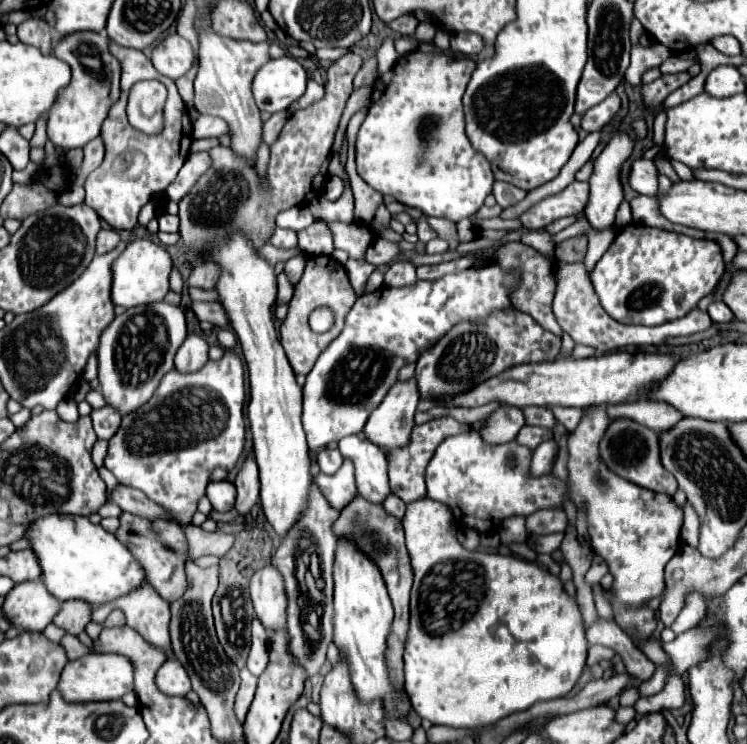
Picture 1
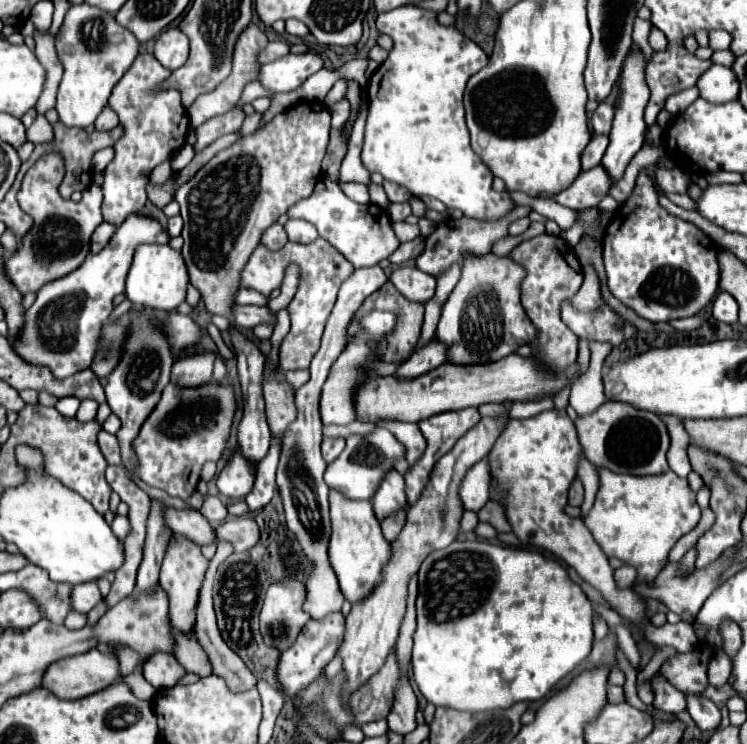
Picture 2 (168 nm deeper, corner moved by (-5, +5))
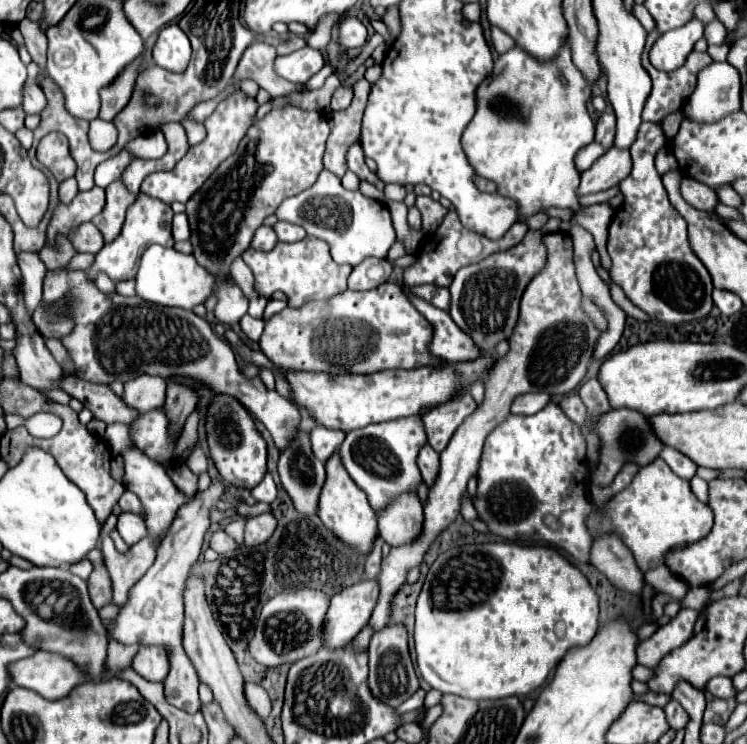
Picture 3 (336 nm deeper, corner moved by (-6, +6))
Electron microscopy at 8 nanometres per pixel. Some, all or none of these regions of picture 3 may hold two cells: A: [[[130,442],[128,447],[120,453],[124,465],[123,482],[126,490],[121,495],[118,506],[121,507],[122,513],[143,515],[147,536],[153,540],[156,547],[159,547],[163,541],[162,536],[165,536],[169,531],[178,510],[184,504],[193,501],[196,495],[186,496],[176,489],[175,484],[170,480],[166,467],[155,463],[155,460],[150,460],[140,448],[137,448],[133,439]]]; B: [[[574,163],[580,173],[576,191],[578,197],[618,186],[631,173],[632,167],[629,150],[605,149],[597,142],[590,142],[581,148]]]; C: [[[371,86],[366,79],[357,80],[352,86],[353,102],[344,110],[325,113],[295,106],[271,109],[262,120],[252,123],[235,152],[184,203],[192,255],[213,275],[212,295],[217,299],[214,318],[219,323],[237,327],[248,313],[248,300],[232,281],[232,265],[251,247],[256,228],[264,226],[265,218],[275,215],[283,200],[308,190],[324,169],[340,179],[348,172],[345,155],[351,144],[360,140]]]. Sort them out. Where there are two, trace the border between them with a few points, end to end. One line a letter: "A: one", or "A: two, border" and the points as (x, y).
A: two, border (126, 489), (129, 489), (140, 501), (142, 514)
B: two, border (606, 149), (590, 167), (579, 172)
C: two, border (328, 113), (329, 133), (321, 159), (324, 168)

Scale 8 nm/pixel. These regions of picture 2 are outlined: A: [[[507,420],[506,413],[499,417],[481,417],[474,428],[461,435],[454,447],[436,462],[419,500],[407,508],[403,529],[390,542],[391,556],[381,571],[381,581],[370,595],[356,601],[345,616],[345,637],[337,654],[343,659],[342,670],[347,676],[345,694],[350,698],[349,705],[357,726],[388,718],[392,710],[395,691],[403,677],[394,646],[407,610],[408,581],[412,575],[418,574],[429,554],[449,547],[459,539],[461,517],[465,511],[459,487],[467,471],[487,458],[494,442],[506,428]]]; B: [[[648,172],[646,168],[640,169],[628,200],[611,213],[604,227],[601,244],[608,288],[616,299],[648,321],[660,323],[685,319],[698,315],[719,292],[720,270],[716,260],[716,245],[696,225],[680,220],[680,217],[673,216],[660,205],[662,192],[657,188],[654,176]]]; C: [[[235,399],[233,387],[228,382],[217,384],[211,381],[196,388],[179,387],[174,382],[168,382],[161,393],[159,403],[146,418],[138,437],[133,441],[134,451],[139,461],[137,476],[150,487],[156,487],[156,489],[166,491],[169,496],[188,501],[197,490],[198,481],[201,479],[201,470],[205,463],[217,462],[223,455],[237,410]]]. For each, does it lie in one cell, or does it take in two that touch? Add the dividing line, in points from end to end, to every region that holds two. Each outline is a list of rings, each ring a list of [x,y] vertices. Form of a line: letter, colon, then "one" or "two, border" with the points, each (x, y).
A: two, border (393, 648), (387, 653), (384, 662), (378, 670), (348, 695)
B: one
C: one

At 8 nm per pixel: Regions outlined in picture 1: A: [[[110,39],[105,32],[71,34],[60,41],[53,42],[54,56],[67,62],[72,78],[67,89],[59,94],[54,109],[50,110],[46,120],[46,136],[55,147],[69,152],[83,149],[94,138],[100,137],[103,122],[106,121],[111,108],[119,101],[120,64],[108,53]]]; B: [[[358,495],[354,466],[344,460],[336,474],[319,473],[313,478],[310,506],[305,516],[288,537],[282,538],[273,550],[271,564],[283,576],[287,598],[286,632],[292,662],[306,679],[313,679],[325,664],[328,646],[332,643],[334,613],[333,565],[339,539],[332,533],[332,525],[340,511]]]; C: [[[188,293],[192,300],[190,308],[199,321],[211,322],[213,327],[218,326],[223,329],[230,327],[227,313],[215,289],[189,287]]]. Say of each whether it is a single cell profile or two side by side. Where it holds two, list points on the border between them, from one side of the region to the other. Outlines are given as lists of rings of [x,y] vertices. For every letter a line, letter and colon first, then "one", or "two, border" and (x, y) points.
A: one
B: two, border (313, 481), (327, 503), (339, 511)
C: two, border (192, 301), (213, 299), (219, 301)

